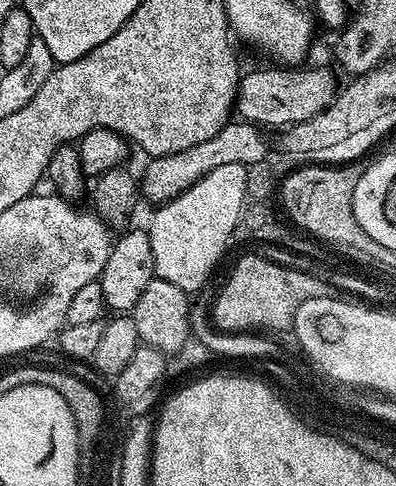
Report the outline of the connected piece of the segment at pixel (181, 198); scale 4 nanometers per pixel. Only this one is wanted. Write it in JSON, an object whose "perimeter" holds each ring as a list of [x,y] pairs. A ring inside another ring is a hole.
{"perimeter":[[[228,163],[225,167],[217,167],[217,171],[209,171],[193,187],[189,187],[173,200],[160,204],[159,209],[151,217],[149,224],[149,243],[153,245],[153,263],[158,280],[173,283],[173,287],[181,287],[188,295],[199,292],[211,280],[211,272],[215,264],[223,257],[227,244],[233,241],[235,226],[239,224],[239,210],[245,199],[245,179],[247,166],[241,163]]]}

